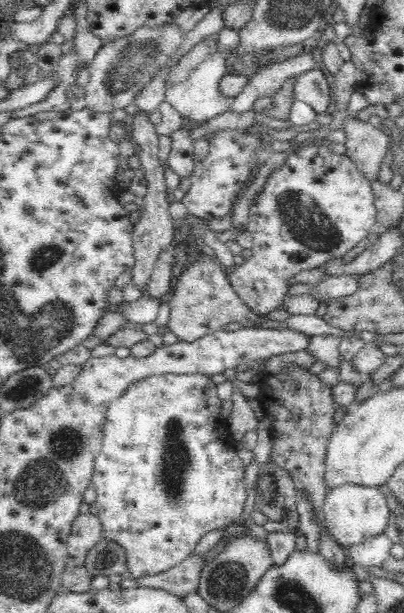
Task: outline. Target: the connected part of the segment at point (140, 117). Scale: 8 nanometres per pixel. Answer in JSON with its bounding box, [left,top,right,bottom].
[132,111,177,297]

